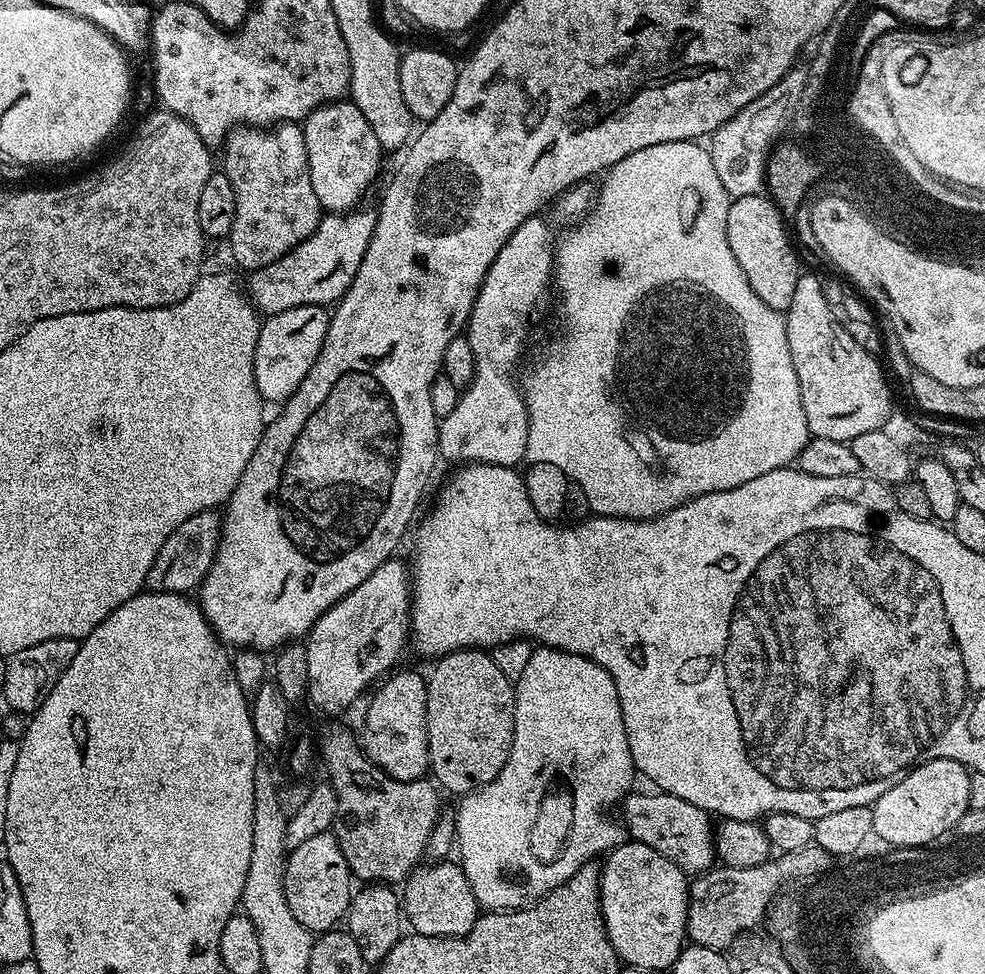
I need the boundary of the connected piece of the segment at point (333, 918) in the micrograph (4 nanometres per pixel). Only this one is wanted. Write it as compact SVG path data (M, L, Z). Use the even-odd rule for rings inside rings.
M331 831L314 834L302 846L287 853L284 865L284 893L294 918L313 934L331 932L348 915L348 905L354 893L354 877L348 869L342 846L338 846Z

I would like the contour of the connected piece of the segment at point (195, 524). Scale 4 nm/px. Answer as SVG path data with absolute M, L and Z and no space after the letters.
M216 510L199 512L194 514L194 518L186 518L186 522L182 522L182 526L178 526L178 530L174 530L166 542L162 542L162 550L158 558L154 558L154 566L150 566L147 587L158 592L195 593L216 557L221 523L221 513Z

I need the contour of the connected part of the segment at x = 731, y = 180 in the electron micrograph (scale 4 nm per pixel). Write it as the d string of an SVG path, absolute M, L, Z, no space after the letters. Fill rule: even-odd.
M793 70L766 94L754 98L730 122L718 126L718 130L710 137L708 153L714 162L714 170L722 186L726 186L729 197L737 196L759 196L765 191L764 171L768 165L768 154L774 145L781 139L780 131L789 123L790 117L802 98L803 86L805 84L805 73L800 70ZM780 136L780 137L779 137ZM712 143L712 144L711 144Z

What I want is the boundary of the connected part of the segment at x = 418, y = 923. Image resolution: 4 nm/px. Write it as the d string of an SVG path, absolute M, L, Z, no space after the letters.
M451 859L428 862L417 867L407 880L403 881L402 912L413 933L417 936L465 936L474 926L477 916L481 915L480 903L474 898L474 890L466 878L464 869Z

